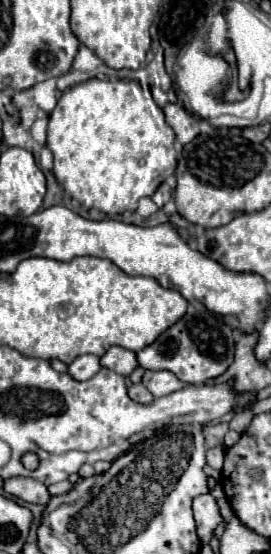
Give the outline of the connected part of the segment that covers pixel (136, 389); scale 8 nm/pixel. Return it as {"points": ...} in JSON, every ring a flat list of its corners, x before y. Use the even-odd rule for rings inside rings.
{"points":[[133,384,129,388,129,396,131,396,133,402,139,402,139,404,151,404,155,400,153,394,143,384]]}

